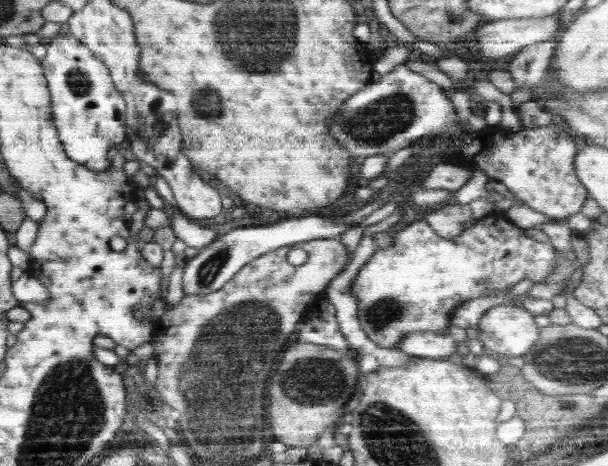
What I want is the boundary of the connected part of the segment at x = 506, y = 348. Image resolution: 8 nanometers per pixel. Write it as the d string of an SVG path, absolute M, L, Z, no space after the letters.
M496 305L491 307L485 315L481 317L476 325L477 337L483 344L485 352L495 355L507 355L508 358L525 357L525 353L530 352L535 344L538 344L539 327L534 322L534 315L519 306Z

